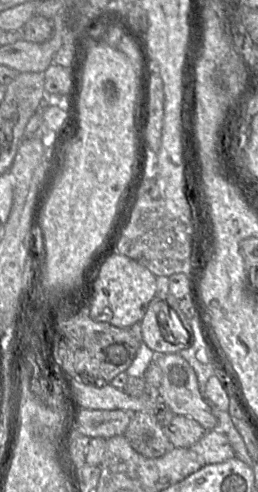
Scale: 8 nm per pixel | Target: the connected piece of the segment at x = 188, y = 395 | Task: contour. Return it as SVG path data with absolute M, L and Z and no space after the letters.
M154 353L154 359L162 371L161 383L158 387L159 395L171 408L175 415L183 415L197 421L206 431L215 428L216 417L212 414L207 400L202 397L196 373L189 363L176 353Z

